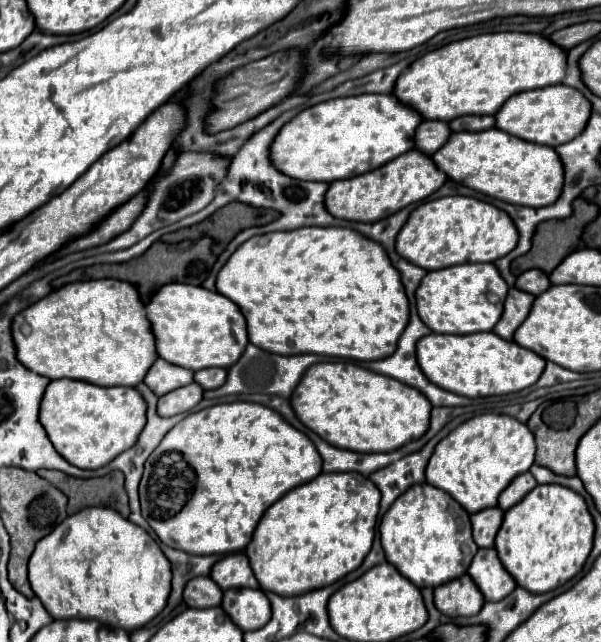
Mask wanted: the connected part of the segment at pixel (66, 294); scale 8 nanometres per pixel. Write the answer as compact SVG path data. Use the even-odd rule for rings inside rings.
M90 279L64 285L52 291L48 297L40 299L26 311L14 317L12 337L16 341L18 359L24 367L40 373L48 379L82 379L92 385L124 385L136 387L144 381L148 367L152 367L156 353L156 337L152 333L152 323L148 319L146 305L140 299L138 289L128 281L118 279Z

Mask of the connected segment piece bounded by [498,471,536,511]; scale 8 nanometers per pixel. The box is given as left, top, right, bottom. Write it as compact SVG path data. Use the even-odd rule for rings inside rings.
M530 471L526 475L520 475L518 479L514 479L514 483L510 483L510 487L506 487L506 491L502 491L498 499L498 507L502 511L508 511L516 503L520 503L534 487L536 487L536 479L532 477Z

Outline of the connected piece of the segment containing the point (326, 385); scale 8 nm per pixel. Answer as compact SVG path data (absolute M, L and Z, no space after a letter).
M348 361L316 363L292 395L298 419L334 447L360 453L388 453L416 441L430 427L432 403L406 383L368 371Z

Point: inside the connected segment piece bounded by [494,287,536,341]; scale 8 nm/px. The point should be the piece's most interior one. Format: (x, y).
(517, 306)

